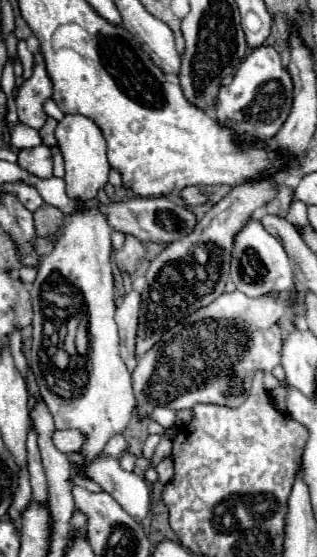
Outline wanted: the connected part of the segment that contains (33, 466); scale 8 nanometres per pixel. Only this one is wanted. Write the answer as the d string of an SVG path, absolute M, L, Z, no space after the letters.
M29 430L29 436L27 436L27 472L31 478L33 498L39 502L47 502L47 482L45 482L45 472L41 466L35 430Z

